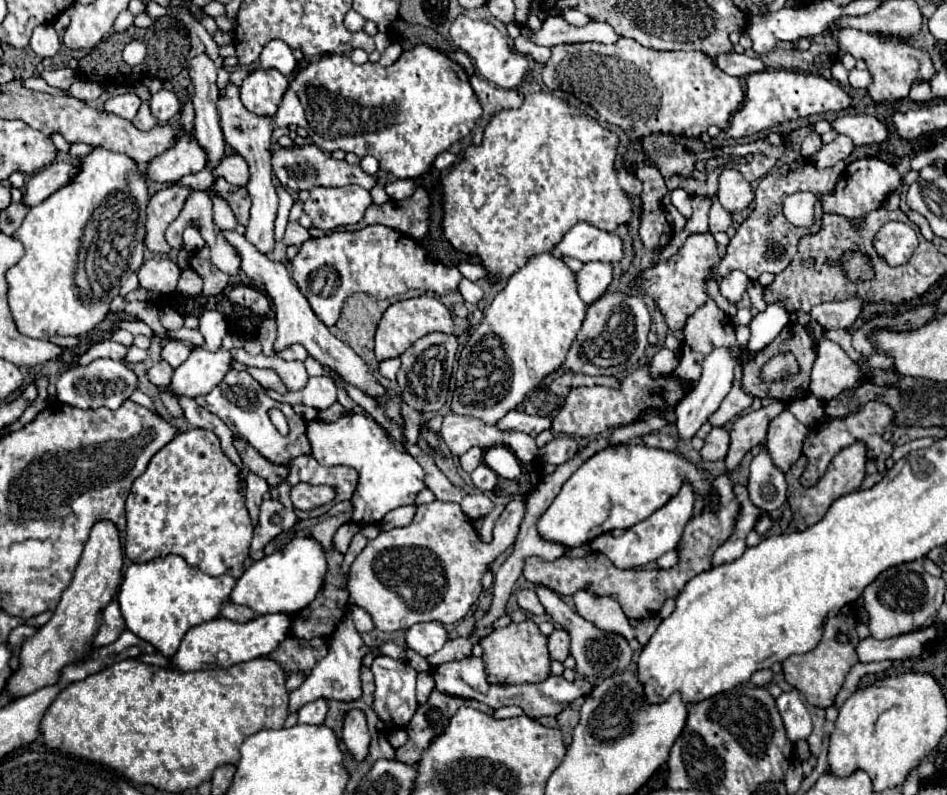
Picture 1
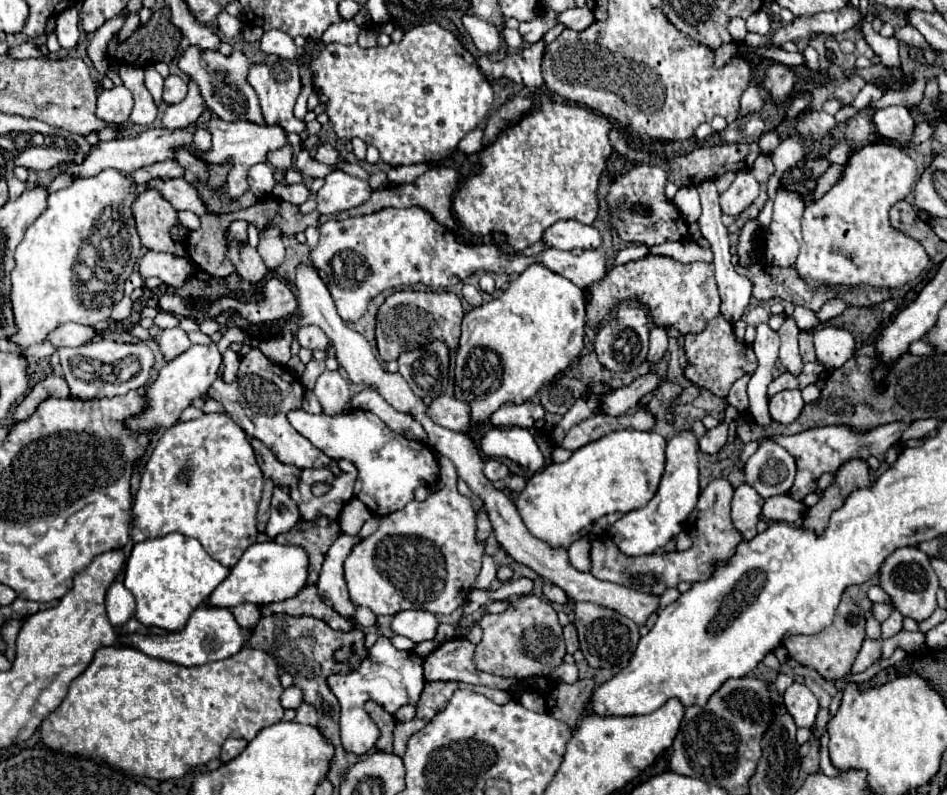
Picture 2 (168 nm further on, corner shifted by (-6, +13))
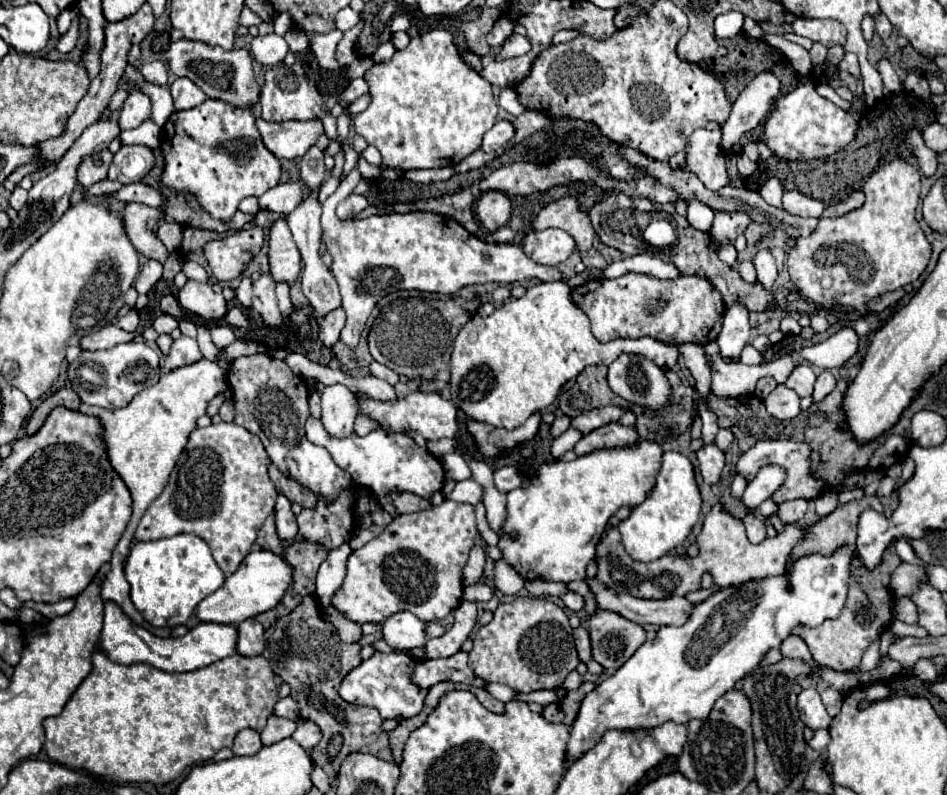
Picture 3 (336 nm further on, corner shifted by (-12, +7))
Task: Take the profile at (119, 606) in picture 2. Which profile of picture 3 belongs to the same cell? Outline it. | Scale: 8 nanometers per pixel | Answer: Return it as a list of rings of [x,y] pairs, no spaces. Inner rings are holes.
[[[201,359],[193,365],[179,367],[161,375],[157,385],[145,387],[145,391],[137,393],[129,405],[117,411],[105,411],[101,407],[85,405],[85,403],[79,409],[85,415],[99,417],[109,463],[117,471],[117,475],[121,475],[123,483],[127,485],[133,497],[133,517],[113,551],[111,571],[105,573],[105,577],[101,579],[101,599],[115,601],[139,625],[145,619],[133,607],[129,599],[129,583],[125,583],[125,575],[123,575],[123,561],[129,555],[133,533],[143,513],[147,511],[149,503],[153,503],[153,499],[161,495],[181,451],[185,449],[185,443],[189,441],[189,433],[197,427],[197,419],[205,415],[209,401],[225,389],[227,389],[227,371],[209,359]]]

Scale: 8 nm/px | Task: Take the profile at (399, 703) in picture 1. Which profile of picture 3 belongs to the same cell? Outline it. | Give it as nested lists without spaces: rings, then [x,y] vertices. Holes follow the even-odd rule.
[[[375,651],[373,657],[363,661],[359,667],[355,667],[341,681],[339,695],[347,703],[375,707],[381,713],[383,719],[401,721],[401,719],[413,717],[413,715],[417,715],[421,711],[425,695],[427,695],[427,689],[421,689],[421,687],[411,683],[411,675],[413,675],[413,667],[415,665],[417,665],[417,661],[405,651],[397,651],[397,653]]]

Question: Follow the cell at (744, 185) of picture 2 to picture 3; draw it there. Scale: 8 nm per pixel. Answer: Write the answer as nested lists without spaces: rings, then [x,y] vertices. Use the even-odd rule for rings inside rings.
[[[715,213],[715,221],[709,231],[711,235],[709,249],[719,251],[721,245],[733,243],[735,237],[741,235],[749,223],[751,219],[745,213]]]

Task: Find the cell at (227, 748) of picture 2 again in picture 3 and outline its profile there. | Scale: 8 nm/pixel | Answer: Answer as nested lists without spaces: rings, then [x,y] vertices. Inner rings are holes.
[[[245,729],[245,731],[237,733],[235,743],[233,743],[233,753],[235,755],[255,755],[261,747],[263,747],[263,743],[261,743],[259,731]]]

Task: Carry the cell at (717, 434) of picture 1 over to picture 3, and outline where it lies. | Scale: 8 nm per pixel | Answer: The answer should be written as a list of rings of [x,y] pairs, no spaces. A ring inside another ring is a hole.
[[[711,443],[711,445],[705,445],[697,451],[697,461],[699,461],[699,469],[701,469],[701,477],[707,485],[715,485],[719,483],[719,475],[725,467],[725,455],[723,451]]]

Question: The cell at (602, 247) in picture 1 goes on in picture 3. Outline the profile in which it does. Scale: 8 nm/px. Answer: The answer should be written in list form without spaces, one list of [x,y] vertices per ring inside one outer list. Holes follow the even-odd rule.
[[[545,229],[527,233],[521,241],[521,249],[539,265],[559,265],[575,251],[575,243],[561,229]]]

